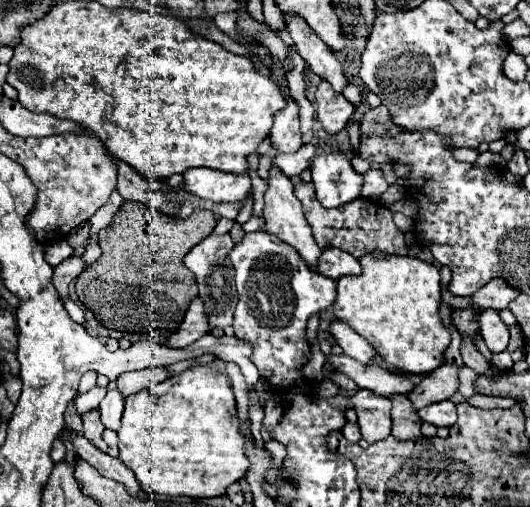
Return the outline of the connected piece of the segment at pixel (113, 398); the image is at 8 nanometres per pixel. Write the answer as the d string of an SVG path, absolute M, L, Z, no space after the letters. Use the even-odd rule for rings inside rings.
M116 388L108 390L106 398L100 402L100 414L102 414L104 426L110 430L118 430L122 410L124 410L124 396L120 396L120 392Z

